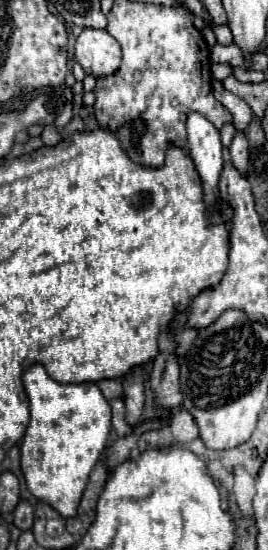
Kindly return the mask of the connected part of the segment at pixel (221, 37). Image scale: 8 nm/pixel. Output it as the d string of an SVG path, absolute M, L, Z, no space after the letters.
M213 25L213 33L215 33L217 43L221 45L229 45L233 43L233 36L227 25L223 25L223 27Z

